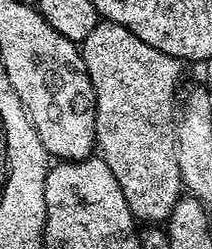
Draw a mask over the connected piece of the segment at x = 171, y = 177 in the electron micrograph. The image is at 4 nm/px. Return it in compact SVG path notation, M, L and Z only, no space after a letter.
M104 19L98 20L95 31L80 42L79 48L95 91L95 145L99 155L107 167L111 167L111 175L119 179L123 199L127 199L127 207L131 207L138 222L168 222L173 208L183 196L175 136L175 110L179 105L177 88L181 85L183 63L177 57L155 51L151 43L143 43L143 39L139 39L139 35L131 35L127 27L119 27L119 23Z

